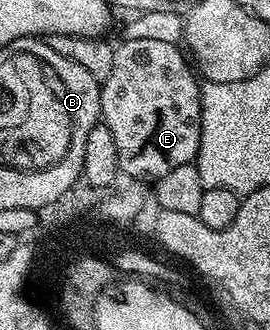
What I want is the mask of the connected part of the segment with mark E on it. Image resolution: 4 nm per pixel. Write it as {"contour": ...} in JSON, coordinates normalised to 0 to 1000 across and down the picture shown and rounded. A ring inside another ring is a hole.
{"contour":[[[515,109],[426,145],[419,212],[404,236],[374,245],[367,333],[374,370],[419,406],[441,518],[459,536],[585,539],[733,476],[744,442],[744,255],[722,236],[726,221],[681,148],[619,121]]]}

